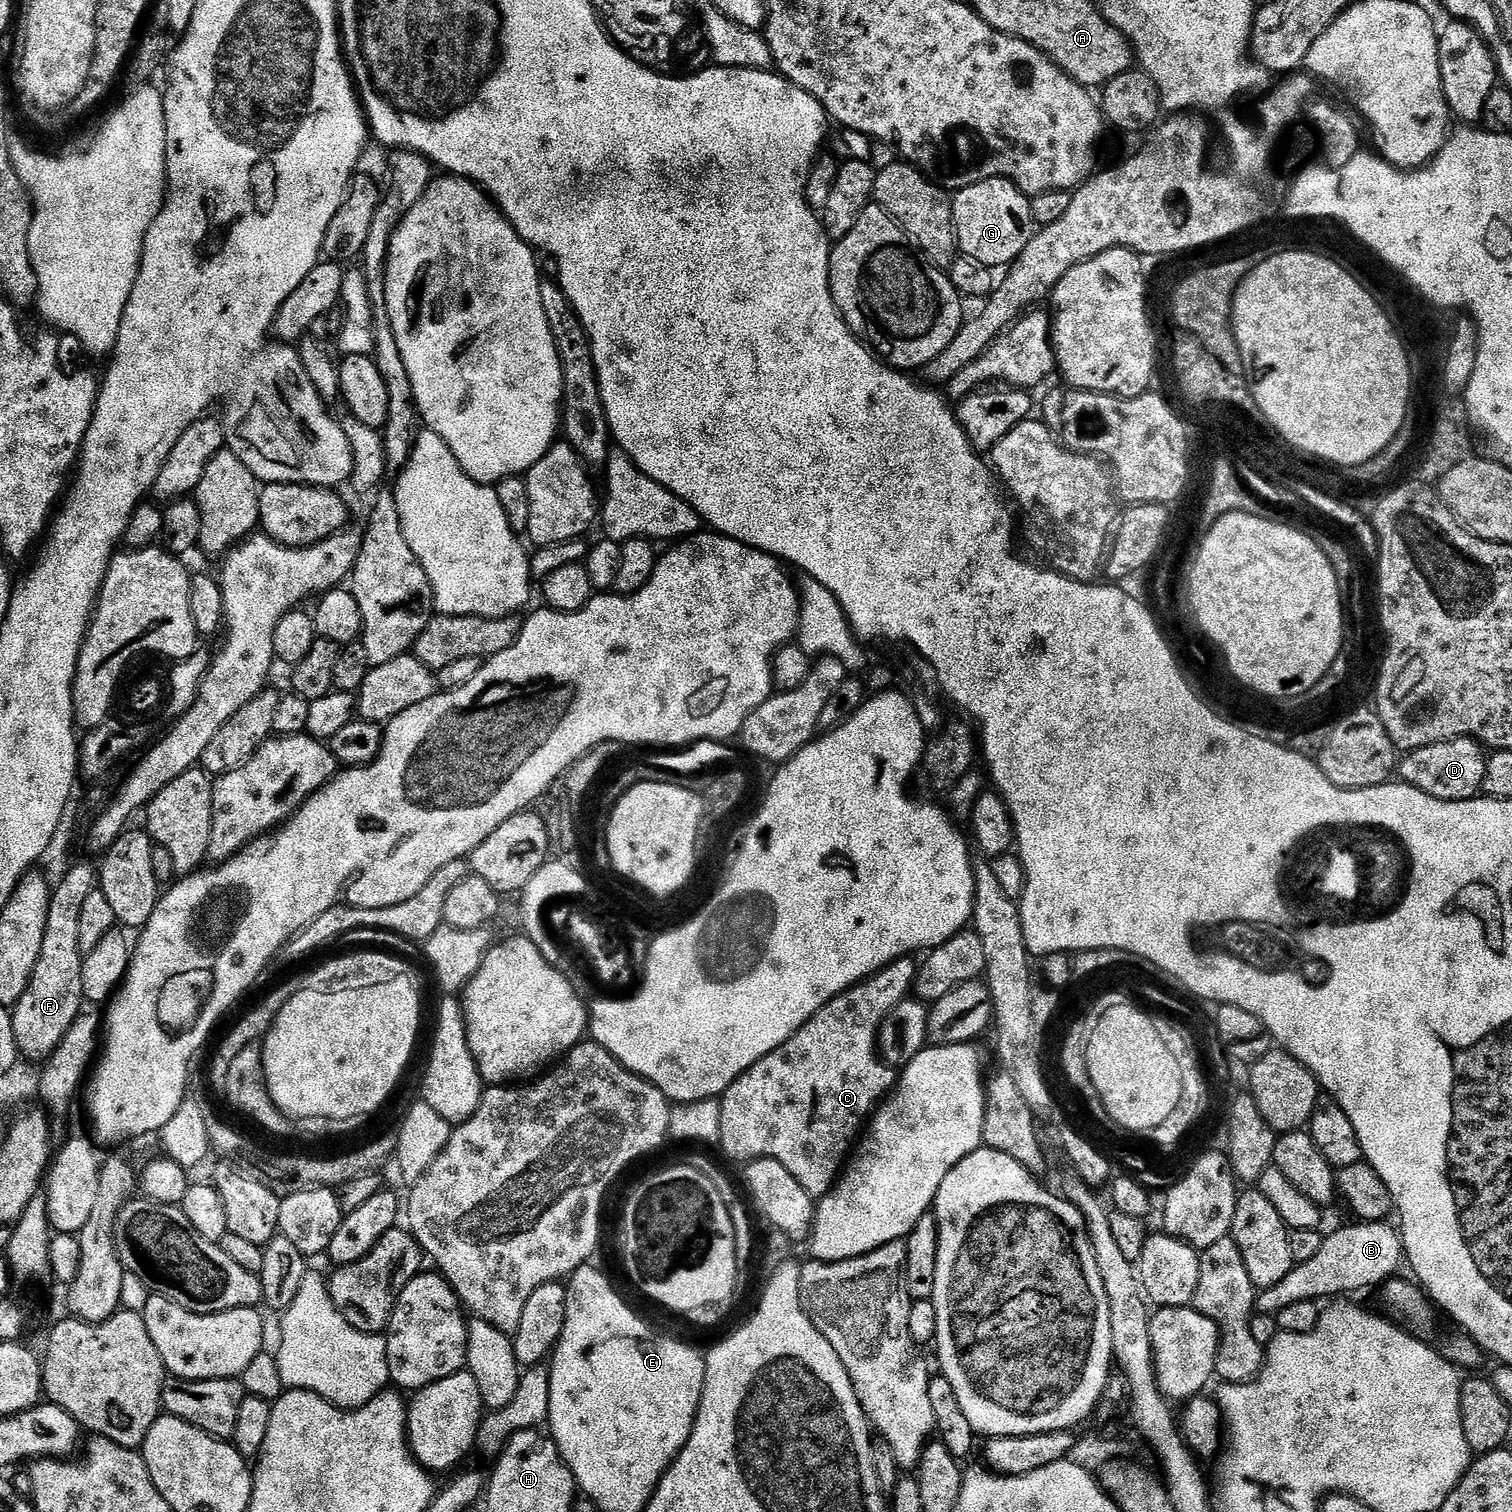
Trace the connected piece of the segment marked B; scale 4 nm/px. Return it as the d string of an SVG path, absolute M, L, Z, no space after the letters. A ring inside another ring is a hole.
M1352 1222L1349 1228L1340 1228L1337 1232L1328 1232L1322 1242L1322 1250L1310 1262L1302 1262L1292 1267L1290 1274L1278 1282L1278 1286L1263 1289L1256 1298L1256 1312L1261 1316L1275 1316L1276 1313L1286 1310L1294 1302L1327 1301L1329 1298L1344 1298L1347 1292L1360 1292L1363 1288L1379 1289L1385 1280L1393 1279L1405 1263L1404 1242L1395 1227L1391 1228L1388 1222Z

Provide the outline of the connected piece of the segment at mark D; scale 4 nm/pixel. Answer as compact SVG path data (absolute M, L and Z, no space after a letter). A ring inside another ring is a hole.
M1463 736L1434 742L1430 746L1422 746L1407 753L1399 761L1398 776L1403 783L1422 790L1422 794L1430 798L1446 802L1462 802L1475 800L1481 795L1487 765L1488 756L1484 745L1470 736Z

